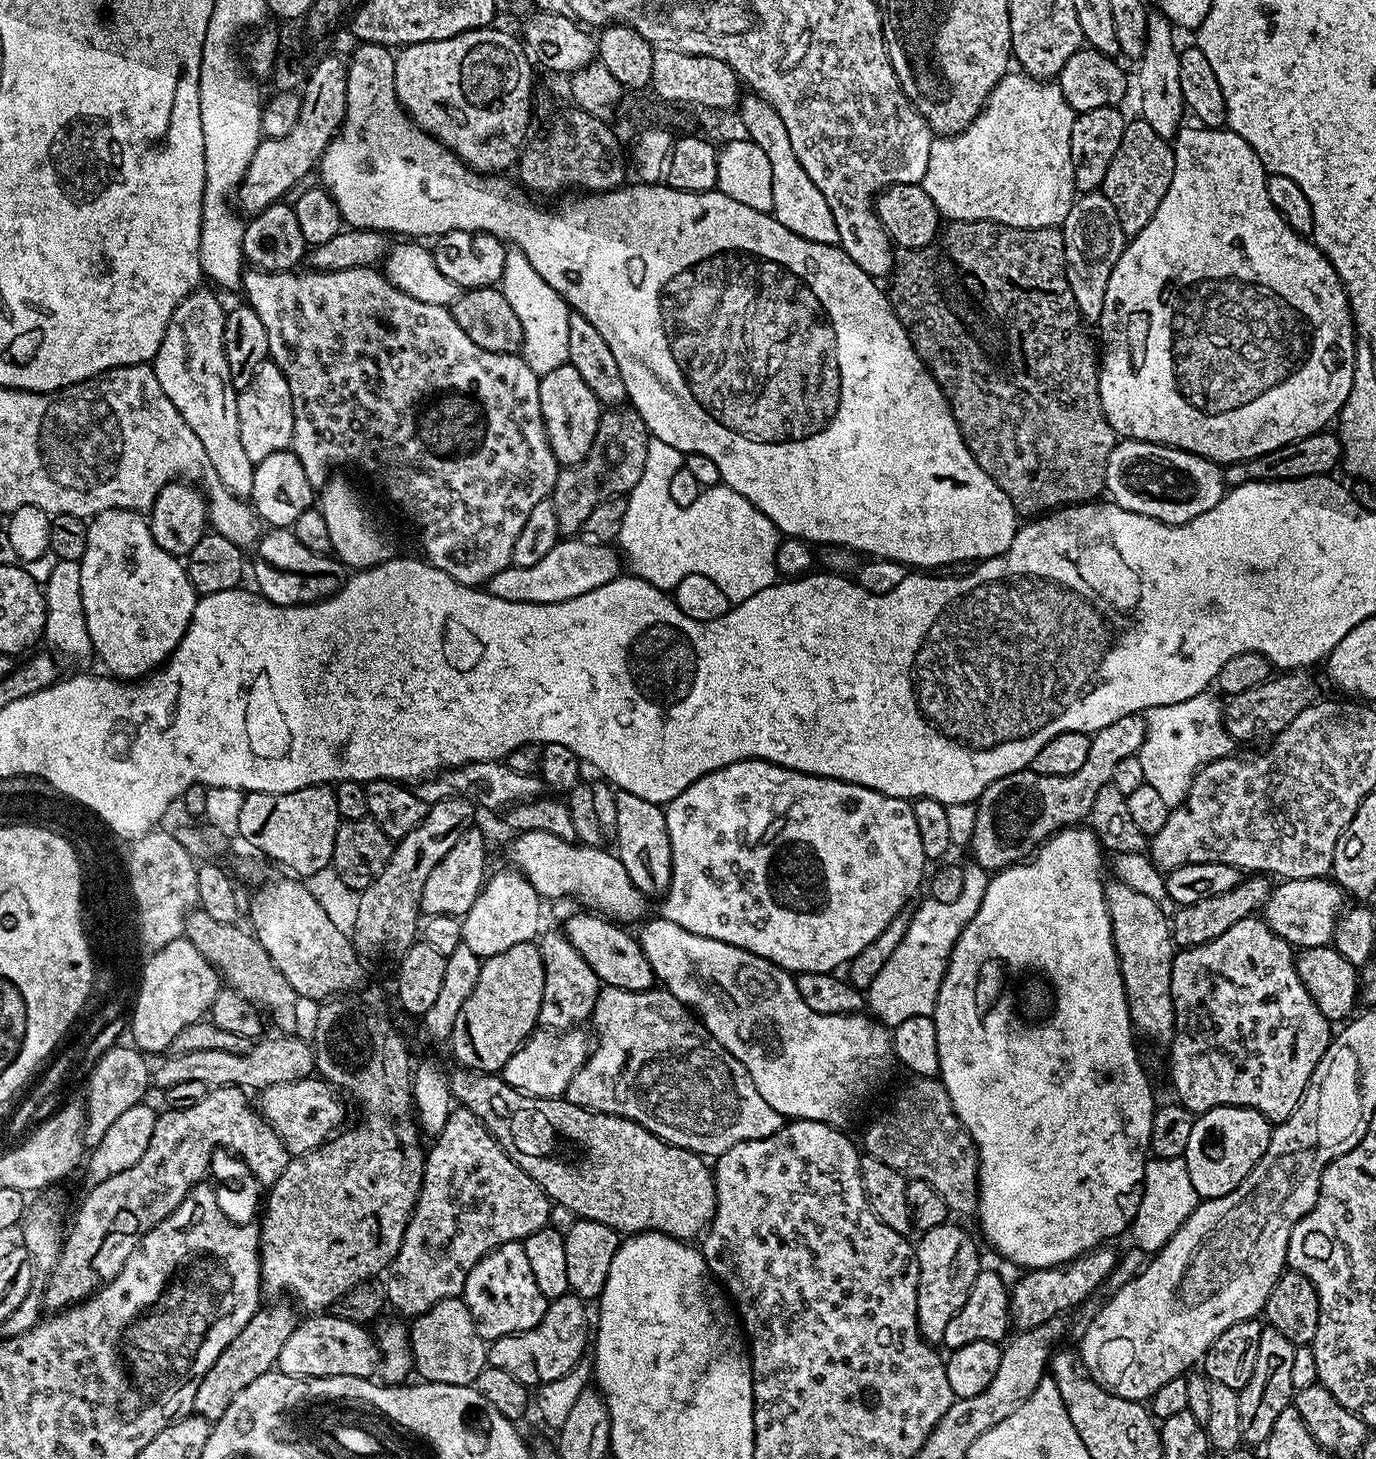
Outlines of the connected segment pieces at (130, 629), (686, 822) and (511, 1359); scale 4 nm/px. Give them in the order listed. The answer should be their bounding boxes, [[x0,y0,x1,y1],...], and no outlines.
[[80,508,198,682],[659,760,926,974],[487,1296,590,1386]]

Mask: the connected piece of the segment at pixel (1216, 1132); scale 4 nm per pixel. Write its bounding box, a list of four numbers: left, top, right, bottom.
[1183,1106,1273,1200]

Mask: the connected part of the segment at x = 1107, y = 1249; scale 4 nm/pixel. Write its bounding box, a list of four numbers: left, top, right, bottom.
[1010,1246,1116,1332]

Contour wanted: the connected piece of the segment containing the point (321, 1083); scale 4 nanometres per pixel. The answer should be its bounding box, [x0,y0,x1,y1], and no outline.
[258,1078,345,1153]

